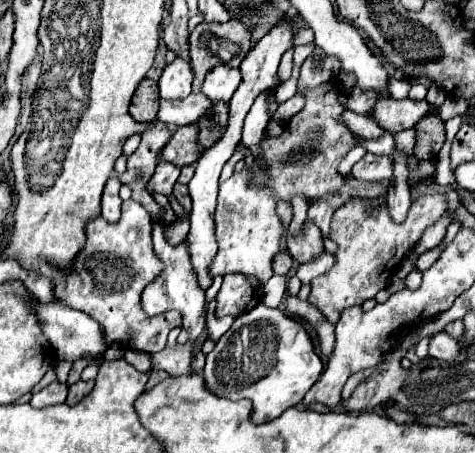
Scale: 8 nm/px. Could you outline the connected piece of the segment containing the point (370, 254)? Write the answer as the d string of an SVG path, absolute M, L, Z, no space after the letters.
M431 189L425 195L417 197L411 203L409 215L403 223L393 223L387 207L385 207L385 197L377 197L377 199L361 199L361 197L353 197L349 199L345 205L341 205L331 219L331 231L329 231L329 239L337 243L337 253L335 257L335 265L321 277L311 281L311 295L309 295L309 303L315 305L331 323L337 323L339 315L343 309L353 307L353 305L363 305L363 301L373 299L381 289L385 289L389 285L389 281L393 279L395 271L397 271L397 247L399 247L399 263L411 253L411 249L417 245L417 241L421 239L423 231L433 225L443 213L447 211L447 193L445 191L437 191Z

